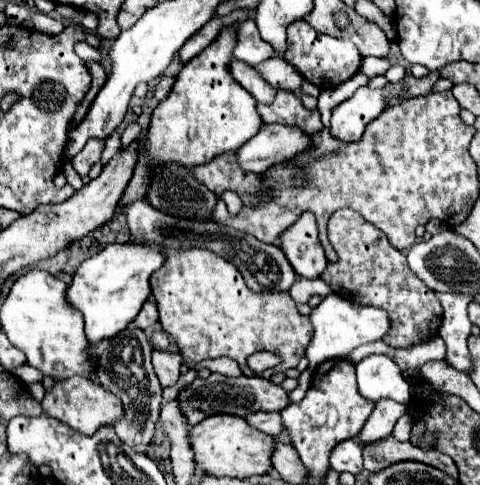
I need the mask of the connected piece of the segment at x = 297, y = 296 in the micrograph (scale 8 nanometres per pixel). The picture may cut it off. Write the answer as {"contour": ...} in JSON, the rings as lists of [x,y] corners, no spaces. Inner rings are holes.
{"contour":[[[299,278],[292,289],[289,289],[288,293],[292,295],[292,299],[296,303],[306,303],[312,295],[328,295],[332,293],[332,289],[322,281],[322,279],[314,279],[314,281],[308,281],[305,278]]]}

